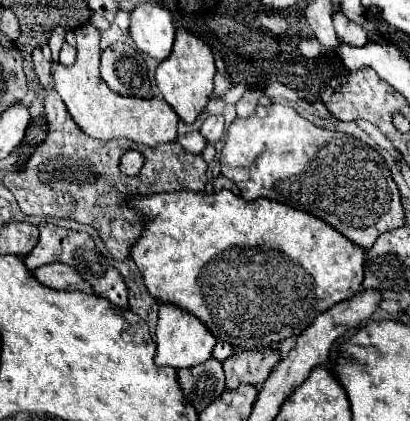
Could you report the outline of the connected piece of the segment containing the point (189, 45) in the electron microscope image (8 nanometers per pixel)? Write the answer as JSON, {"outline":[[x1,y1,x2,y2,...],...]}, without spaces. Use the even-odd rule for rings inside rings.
{"outline":[[177,31,175,45,171,55,159,63,155,79,157,87,163,93,163,99,175,109,183,123,193,123,197,115,205,109,209,95,213,93,213,77,215,77,215,57,211,47,195,37,189,31]]}

